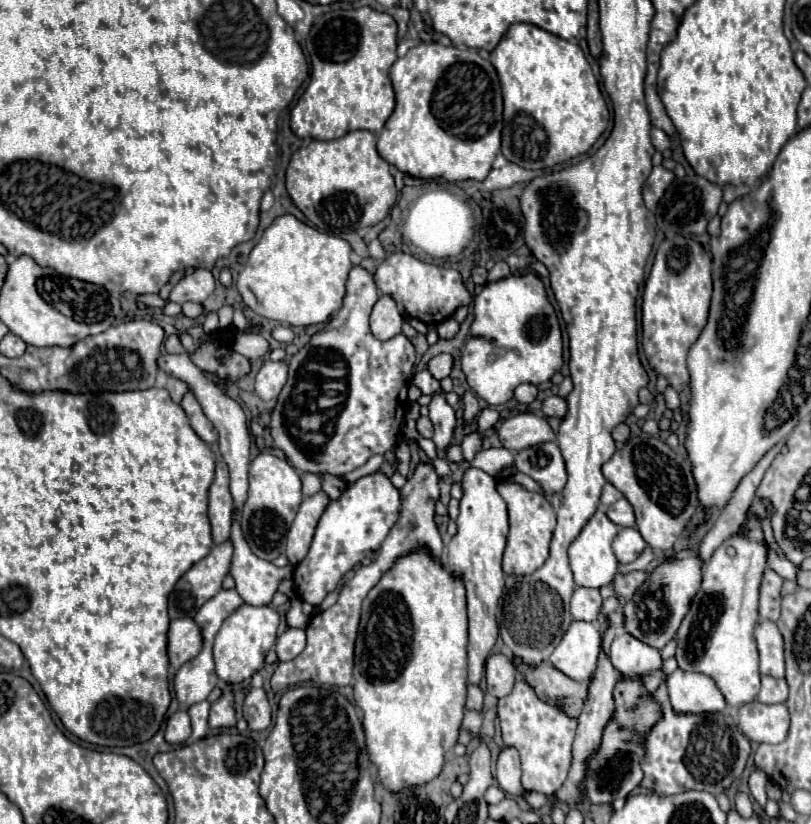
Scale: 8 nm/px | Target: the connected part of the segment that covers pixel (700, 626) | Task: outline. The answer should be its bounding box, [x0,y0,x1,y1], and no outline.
[676,497,772,709]

